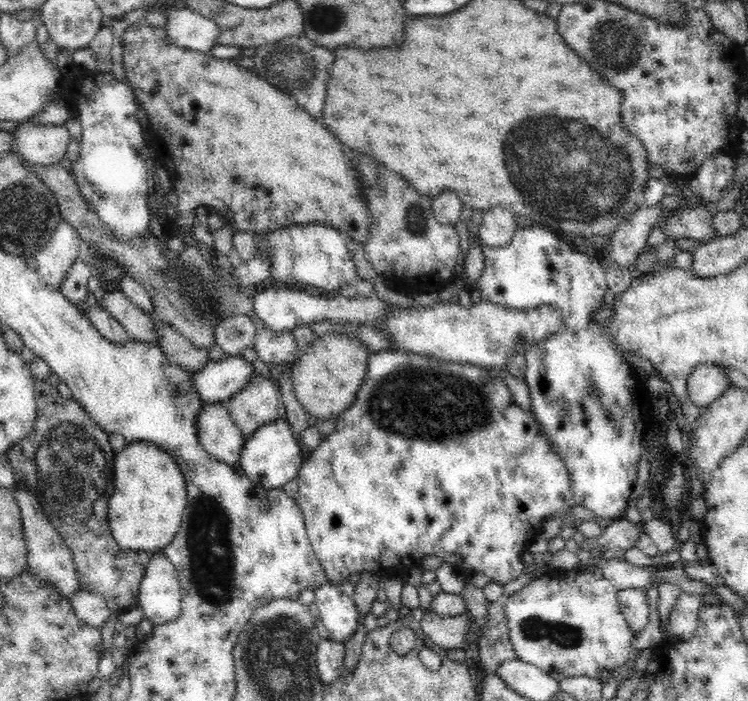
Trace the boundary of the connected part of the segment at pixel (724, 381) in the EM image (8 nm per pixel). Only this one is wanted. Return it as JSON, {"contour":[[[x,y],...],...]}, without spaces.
{"contour":[[[716,363],[696,366],[687,384],[689,398],[699,408],[712,404],[732,386],[724,366]]]}

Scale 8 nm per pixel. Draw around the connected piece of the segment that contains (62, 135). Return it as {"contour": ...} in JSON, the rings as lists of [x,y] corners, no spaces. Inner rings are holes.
{"contour":[[[29,120],[19,123],[13,133],[19,144],[17,153],[34,165],[60,165],[72,139],[65,124],[42,125]]]}

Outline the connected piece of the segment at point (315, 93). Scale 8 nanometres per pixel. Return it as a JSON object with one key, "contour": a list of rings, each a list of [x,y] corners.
{"contour":[[[305,36],[288,37],[274,44],[255,47],[252,62],[253,70],[262,78],[272,83],[272,86],[293,96],[300,106],[313,117],[323,116],[324,101],[328,98],[328,66],[334,62],[333,51],[316,45]]]}

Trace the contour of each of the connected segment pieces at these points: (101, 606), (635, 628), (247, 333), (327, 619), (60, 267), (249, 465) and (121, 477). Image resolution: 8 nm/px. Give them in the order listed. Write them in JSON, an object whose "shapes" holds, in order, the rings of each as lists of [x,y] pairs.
{"shapes":[[[[80,588],[70,601],[76,616],[86,624],[96,628],[100,633],[102,632],[102,624],[115,617],[104,597],[98,593]]],[[[626,589],[618,591],[620,610],[626,617],[630,631],[636,636],[639,635],[648,622],[648,602],[646,591],[642,589]]],[[[233,314],[223,318],[215,326],[215,344],[222,347],[226,356],[241,355],[248,349],[261,325],[245,314]]],[[[332,581],[313,588],[321,621],[330,633],[329,639],[348,642],[359,632],[359,611],[352,597],[340,592]]],[[[66,221],[59,222],[46,246],[35,254],[40,279],[49,287],[59,290],[66,273],[78,259],[81,242],[79,234]]],[[[277,419],[275,422],[262,426],[256,430],[255,434],[246,438],[237,471],[246,478],[250,478],[256,485],[266,489],[278,489],[298,477],[298,466],[303,466],[302,462],[304,462],[302,448],[292,436],[287,420]]],[[[127,442],[123,450],[115,452],[111,471],[114,488],[108,498],[107,517],[118,546],[123,551],[149,554],[166,549],[179,532],[187,505],[186,481],[179,463],[151,442]]]]}

